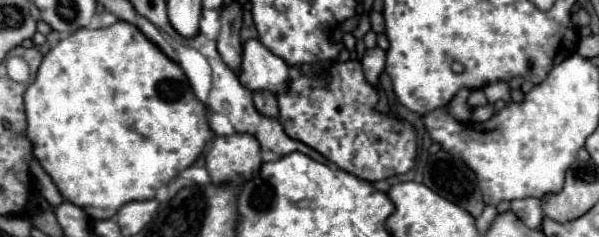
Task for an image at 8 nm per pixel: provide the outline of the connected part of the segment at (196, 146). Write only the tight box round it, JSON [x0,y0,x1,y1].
[24,21,212,221]

